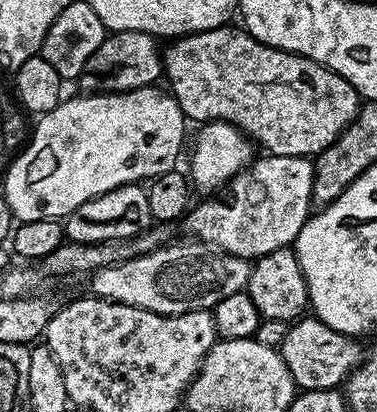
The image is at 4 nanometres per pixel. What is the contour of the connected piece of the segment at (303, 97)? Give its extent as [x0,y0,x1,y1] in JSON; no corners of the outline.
[164,23,360,159]

